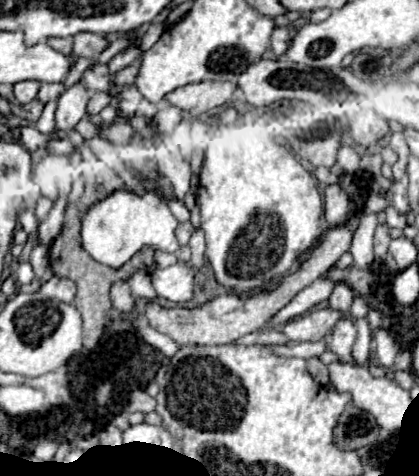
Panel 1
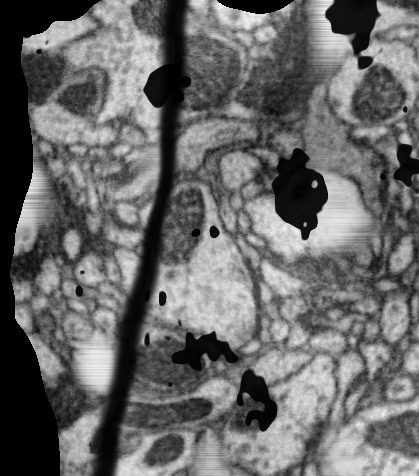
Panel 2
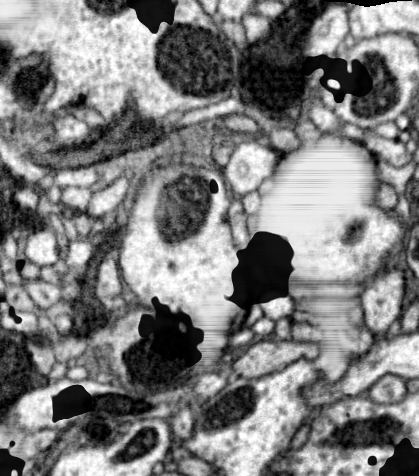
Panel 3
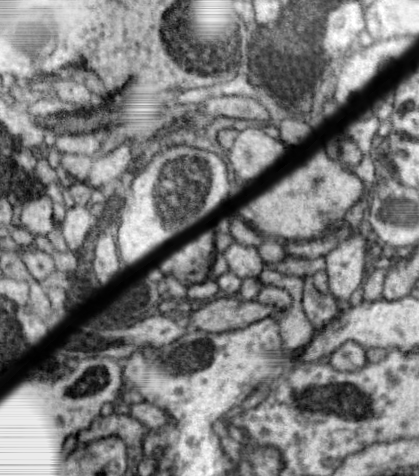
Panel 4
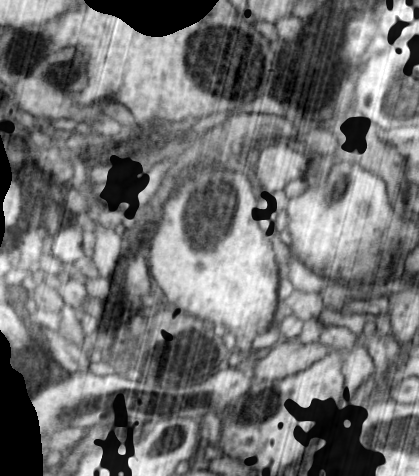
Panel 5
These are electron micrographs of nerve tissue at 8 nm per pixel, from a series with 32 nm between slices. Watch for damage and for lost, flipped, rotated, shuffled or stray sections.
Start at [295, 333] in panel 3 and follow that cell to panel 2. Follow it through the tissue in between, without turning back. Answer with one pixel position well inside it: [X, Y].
[334, 342]

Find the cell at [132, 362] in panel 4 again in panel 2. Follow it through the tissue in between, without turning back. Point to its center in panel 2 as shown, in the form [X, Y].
[210, 441]

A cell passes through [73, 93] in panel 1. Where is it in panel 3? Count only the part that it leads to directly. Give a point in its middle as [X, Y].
[383, 297]

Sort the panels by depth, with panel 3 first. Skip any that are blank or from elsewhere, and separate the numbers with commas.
3, 4, 5, 2, 1

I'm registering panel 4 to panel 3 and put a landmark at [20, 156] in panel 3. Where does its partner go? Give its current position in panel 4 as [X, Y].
[17, 114]

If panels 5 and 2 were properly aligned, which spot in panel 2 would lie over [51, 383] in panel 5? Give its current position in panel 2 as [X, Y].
[88, 409]

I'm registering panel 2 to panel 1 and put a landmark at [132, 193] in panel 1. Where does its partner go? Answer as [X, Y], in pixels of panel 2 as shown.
[315, 246]

